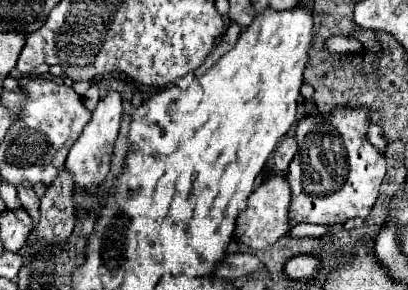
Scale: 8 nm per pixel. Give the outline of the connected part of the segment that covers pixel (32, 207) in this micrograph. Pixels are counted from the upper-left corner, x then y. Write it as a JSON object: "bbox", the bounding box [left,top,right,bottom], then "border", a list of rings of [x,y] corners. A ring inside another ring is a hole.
{"bbox":[16,183,40,225],"border":[[[22,183],[22,185],[18,185],[16,189],[18,189],[18,197],[20,197],[24,209],[32,215],[34,225],[36,225],[36,223],[38,223],[38,207],[40,207],[40,199],[36,197],[36,193],[34,193],[34,189],[32,189],[30,185],[24,185],[24,183]]]}

